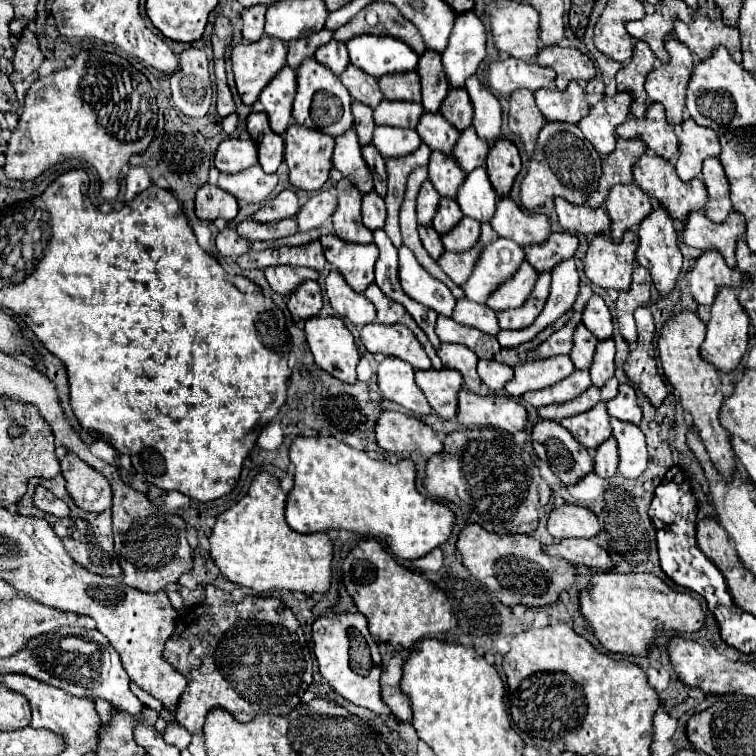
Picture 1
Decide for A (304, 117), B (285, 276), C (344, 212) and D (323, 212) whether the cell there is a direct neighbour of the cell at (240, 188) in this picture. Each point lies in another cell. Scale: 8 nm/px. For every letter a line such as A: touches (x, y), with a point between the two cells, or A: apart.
A: apart
B: apart
C: apart
D: apart

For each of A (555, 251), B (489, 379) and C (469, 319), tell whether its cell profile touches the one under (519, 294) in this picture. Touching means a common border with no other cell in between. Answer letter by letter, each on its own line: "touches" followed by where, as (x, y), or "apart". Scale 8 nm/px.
A: touches (532, 266)
B: apart
C: touches (490, 308)

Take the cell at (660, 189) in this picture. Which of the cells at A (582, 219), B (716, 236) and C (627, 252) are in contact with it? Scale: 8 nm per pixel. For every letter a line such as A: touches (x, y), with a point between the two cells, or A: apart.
A: apart
B: touches (690, 212)
C: apart

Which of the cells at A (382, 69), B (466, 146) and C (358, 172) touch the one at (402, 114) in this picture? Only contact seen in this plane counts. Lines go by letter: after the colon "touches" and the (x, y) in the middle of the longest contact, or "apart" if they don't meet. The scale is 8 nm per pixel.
A: apart
B: apart
C: apart

